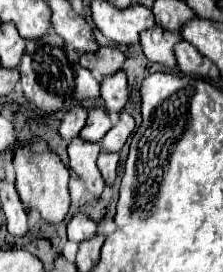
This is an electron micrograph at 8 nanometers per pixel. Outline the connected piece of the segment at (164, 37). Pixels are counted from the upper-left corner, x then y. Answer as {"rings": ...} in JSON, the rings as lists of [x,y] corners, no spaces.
{"rings":[[[155,24],[153,28],[147,28],[139,34],[141,38],[141,48],[143,48],[143,54],[149,58],[149,60],[155,60],[167,68],[175,68],[177,62],[175,62],[175,54],[173,54],[173,46],[181,40],[179,34],[175,32],[169,32],[169,30],[163,30],[159,24]]]}

